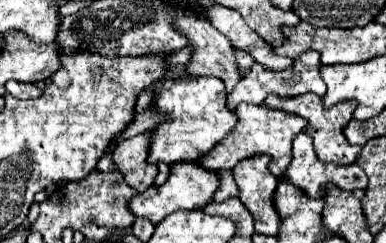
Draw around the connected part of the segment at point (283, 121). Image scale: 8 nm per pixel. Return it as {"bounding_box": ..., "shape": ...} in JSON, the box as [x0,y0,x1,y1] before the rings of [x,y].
{"bounding_box":[201,104,307,176],"shape":[[[239,104],[235,108],[237,116],[239,116],[239,124],[231,130],[231,134],[217,144],[211,152],[207,152],[201,158],[203,168],[215,170],[215,172],[223,172],[223,170],[233,170],[235,164],[239,164],[239,160],[251,158],[255,154],[269,154],[271,160],[271,174],[273,176],[281,176],[285,174],[289,162],[291,162],[291,144],[293,138],[303,132],[307,128],[307,120],[303,120],[301,116],[295,114],[287,114],[281,110],[271,110],[265,106],[253,106],[253,104]]]}

